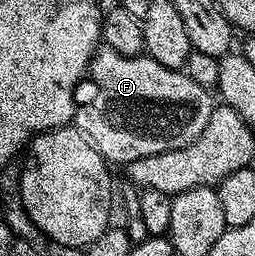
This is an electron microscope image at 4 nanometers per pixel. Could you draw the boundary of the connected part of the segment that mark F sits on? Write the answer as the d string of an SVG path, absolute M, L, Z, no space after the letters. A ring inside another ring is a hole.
M99 49L90 61L88 78L94 81L94 91L83 106L82 103L75 105L72 125L110 164L129 164L144 156L156 156L160 152L172 152L176 148L184 148L184 144L192 144L192 140L204 132L204 124L208 124L216 105L215 95L200 88L200 84L182 70L164 68L164 64L156 64L156 60L145 56L129 58L120 52Z

